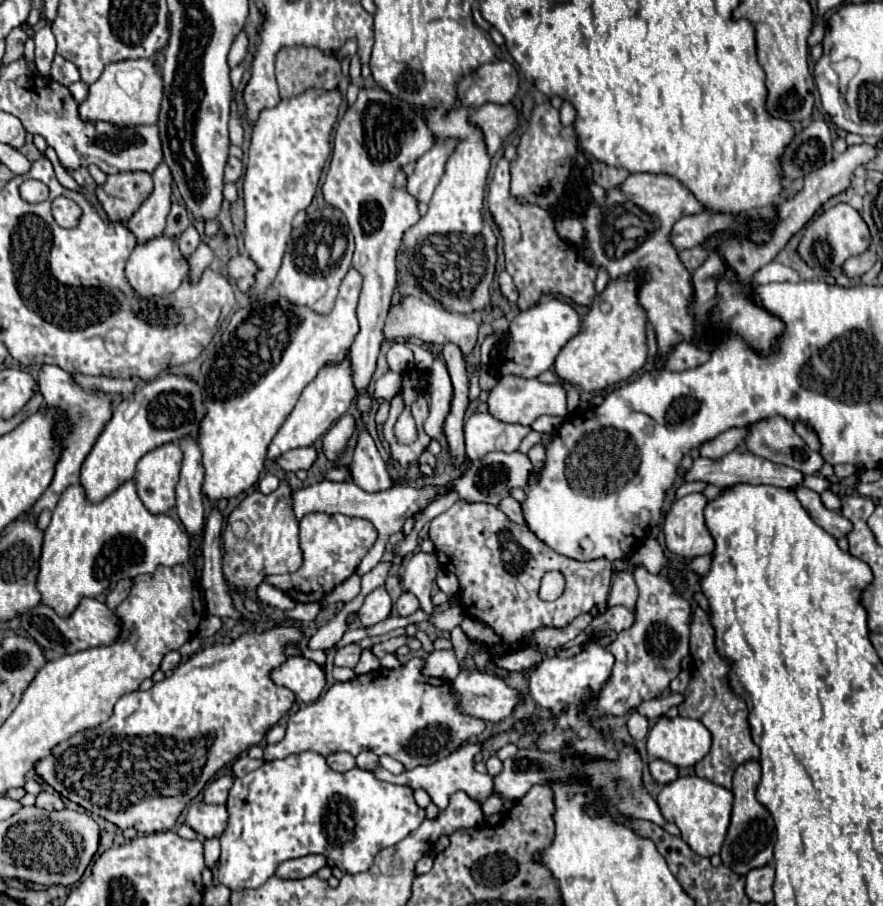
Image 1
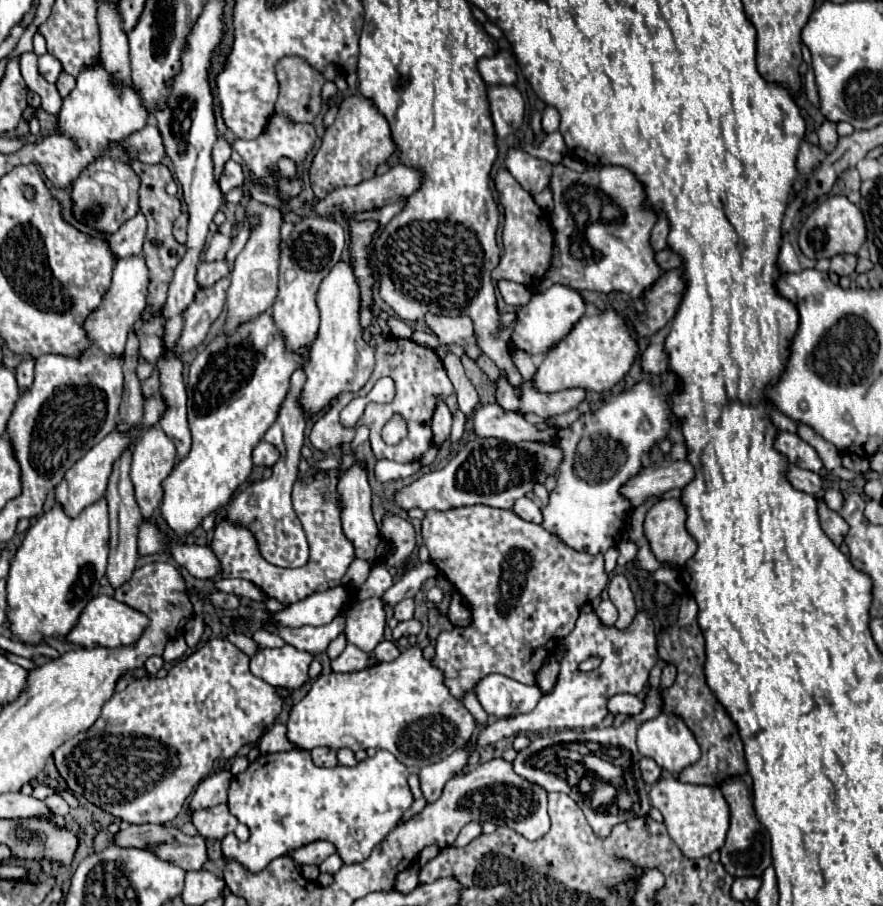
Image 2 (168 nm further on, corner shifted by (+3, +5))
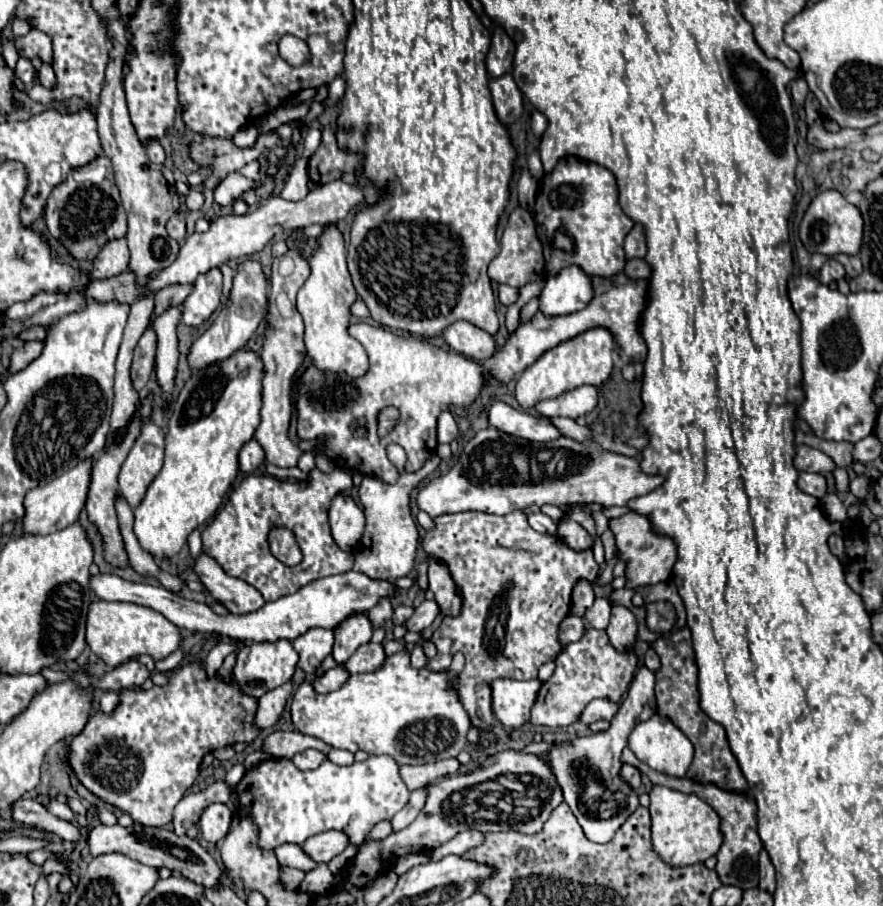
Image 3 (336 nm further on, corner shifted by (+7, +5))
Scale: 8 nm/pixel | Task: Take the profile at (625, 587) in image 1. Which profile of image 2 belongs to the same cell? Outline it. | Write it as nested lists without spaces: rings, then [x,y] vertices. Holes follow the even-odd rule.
[[[616,575],[610,581],[608,595],[610,595],[610,601],[618,609],[616,629],[628,629],[628,625],[632,623],[632,619],[636,615],[636,603],[634,603],[634,595],[632,595],[632,591],[630,591],[628,581],[626,581],[624,575]]]

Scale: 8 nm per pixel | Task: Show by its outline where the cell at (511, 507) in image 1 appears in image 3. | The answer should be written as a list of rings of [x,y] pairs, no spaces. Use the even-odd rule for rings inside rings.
[[[528,513],[528,523],[540,533],[556,533],[556,523],[544,513]]]

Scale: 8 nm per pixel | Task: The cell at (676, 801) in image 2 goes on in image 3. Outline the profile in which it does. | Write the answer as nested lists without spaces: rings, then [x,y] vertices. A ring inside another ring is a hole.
[[[652,787],[650,791],[650,815],[652,815],[652,845],[654,851],[674,867],[694,865],[716,855],[724,833],[720,829],[720,815],[698,795],[682,793],[668,787]]]

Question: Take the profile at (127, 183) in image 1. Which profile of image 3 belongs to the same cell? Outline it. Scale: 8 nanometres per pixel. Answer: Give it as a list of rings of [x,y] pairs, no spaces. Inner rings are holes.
[[[106,155],[74,169],[68,179],[50,193],[46,203],[46,223],[50,233],[76,259],[94,259],[106,241],[126,235],[126,213],[120,201],[112,163]]]

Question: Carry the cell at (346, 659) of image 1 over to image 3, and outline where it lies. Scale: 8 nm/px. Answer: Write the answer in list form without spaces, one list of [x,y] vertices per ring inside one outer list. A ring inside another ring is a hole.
[[[370,641],[370,643],[358,647],[356,653],[342,667],[348,673],[368,673],[368,671],[374,671],[374,669],[382,667],[384,659],[386,659],[386,655],[384,655],[382,645]]]

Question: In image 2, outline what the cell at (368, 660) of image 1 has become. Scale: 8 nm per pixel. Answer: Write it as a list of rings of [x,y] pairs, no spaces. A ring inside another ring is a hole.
[[[372,597],[358,603],[346,615],[346,641],[362,651],[372,651],[384,639],[384,619],[386,613],[380,599]]]

